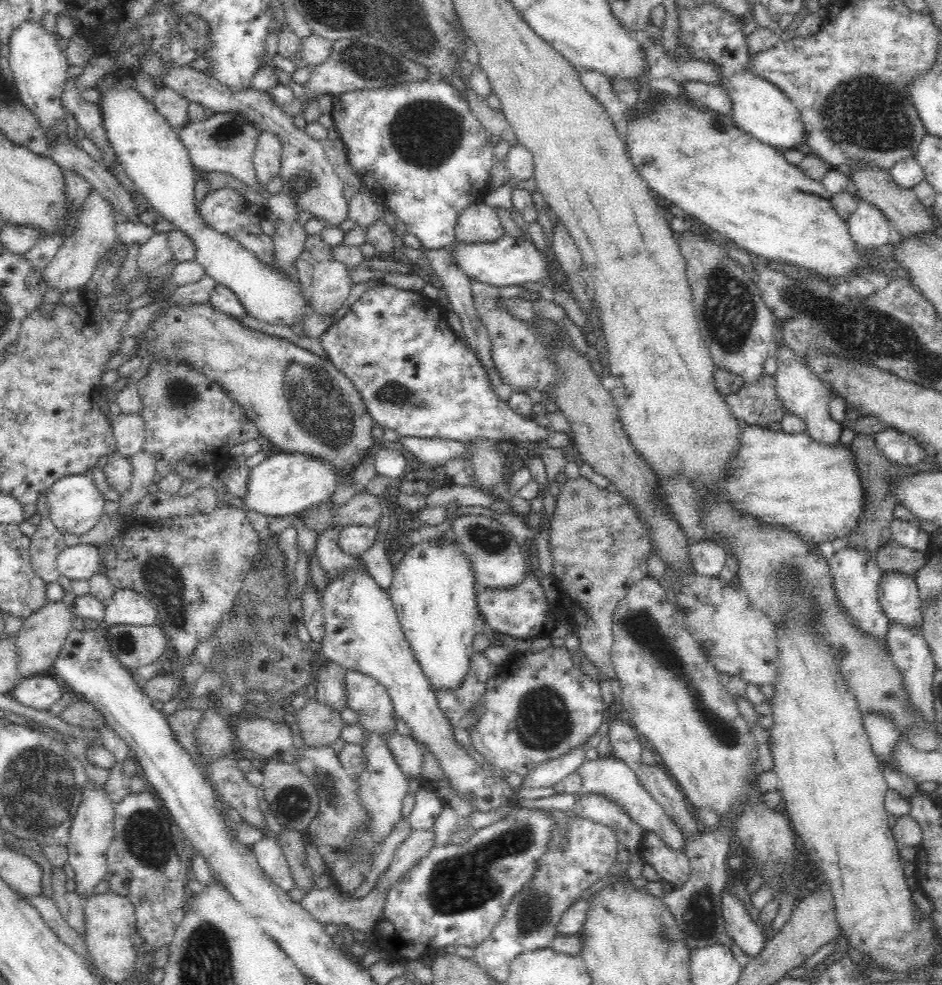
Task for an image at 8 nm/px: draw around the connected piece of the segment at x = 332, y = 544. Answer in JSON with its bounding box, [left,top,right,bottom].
[315,524,366,578]

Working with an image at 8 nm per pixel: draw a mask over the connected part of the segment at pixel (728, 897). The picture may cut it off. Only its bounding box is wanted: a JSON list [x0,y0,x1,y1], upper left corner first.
[720,888,764,958]

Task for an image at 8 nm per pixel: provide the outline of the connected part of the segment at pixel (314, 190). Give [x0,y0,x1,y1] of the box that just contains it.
[137,54,348,224]

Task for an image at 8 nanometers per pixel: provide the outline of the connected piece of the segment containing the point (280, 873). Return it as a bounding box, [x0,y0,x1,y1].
[252,835,294,893]

